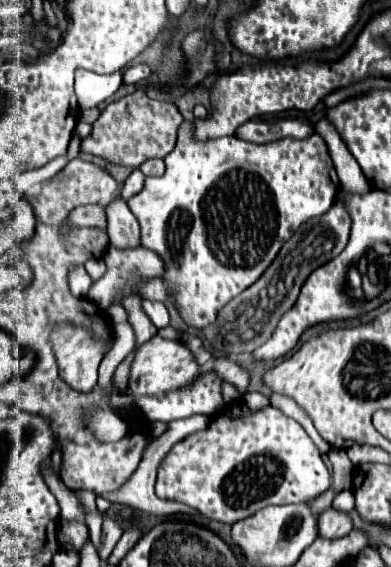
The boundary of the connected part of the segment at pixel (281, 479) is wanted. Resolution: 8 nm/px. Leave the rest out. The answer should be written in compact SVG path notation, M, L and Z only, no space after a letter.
M242 399L226 403L218 413L214 413L214 417L210 417L210 425L204 431L184 437L166 453L156 479L156 495L160 499L186 503L208 519L234 525L266 505L308 503L330 489L332 477L316 445L298 421L286 417L274 407L250 411L246 405L240 405L240 401Z

